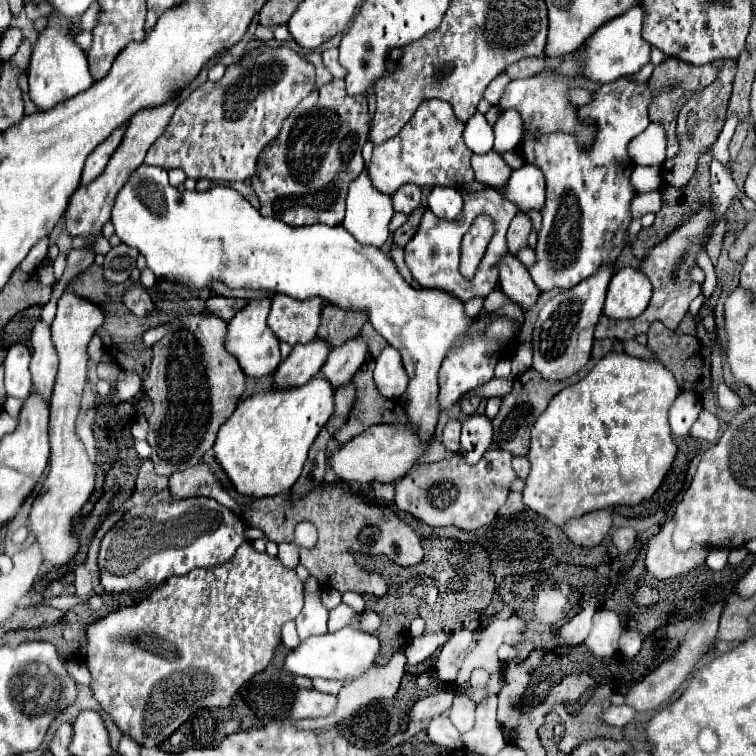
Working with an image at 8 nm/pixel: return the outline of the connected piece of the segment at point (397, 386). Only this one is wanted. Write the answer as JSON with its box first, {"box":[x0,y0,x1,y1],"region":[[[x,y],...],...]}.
{"box":[374,345,408,399],"region":[[[390,345],[382,349],[382,353],[376,359],[374,379],[376,379],[376,385],[380,387],[382,395],[388,395],[392,399],[402,397],[402,393],[406,391],[408,375],[406,375],[402,355],[398,349],[394,349]]]}

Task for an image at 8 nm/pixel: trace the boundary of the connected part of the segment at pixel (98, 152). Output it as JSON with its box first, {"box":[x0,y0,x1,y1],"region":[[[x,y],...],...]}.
{"box":[80,125,126,185],"region":[[[124,125],[120,131],[114,131],[114,133],[110,135],[108,141],[100,143],[100,145],[92,151],[92,155],[90,155],[88,161],[86,161],[86,167],[84,167],[82,183],[80,183],[80,185],[88,185],[88,183],[92,183],[98,175],[102,175],[102,171],[106,169],[106,165],[108,165],[112,153],[116,151],[116,147],[118,147],[120,141],[122,141],[124,129],[126,129],[126,125]]]}

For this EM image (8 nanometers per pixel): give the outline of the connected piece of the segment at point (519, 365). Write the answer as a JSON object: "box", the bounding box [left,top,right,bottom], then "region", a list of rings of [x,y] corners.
{"box":[512,343,532,375],"region":[[[520,343],[512,353],[512,373],[522,375],[532,367],[532,347],[530,343]]]}

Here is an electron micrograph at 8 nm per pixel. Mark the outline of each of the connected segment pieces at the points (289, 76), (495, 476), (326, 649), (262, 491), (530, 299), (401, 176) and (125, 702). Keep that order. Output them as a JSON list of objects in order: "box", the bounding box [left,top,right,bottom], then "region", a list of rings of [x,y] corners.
[{"box":[146,47,314,181],"region":[[[258,47],[246,53],[238,63],[228,65],[220,81],[206,81],[194,89],[188,99],[184,99],[166,131],[148,149],[146,165],[158,165],[166,171],[182,169],[190,179],[216,179],[216,181],[246,181],[256,173],[256,163],[260,153],[268,143],[272,143],[282,123],[292,115],[296,105],[314,89],[314,65],[304,61],[288,47]]]},{"box":[394,449,516,531],"region":[[[488,449],[480,463],[468,465],[458,453],[438,461],[422,463],[408,471],[394,483],[398,509],[414,515],[430,527],[458,527],[462,531],[476,531],[496,519],[498,509],[506,503],[510,485],[516,479],[512,469],[512,455],[500,449]]]},{"box":[284,627,380,681],"region":[[[344,627],[336,633],[326,633],[318,635],[312,639],[306,639],[300,643],[292,653],[288,653],[284,669],[294,675],[304,675],[304,677],[322,677],[322,679],[338,679],[338,681],[348,681],[348,679],[358,679],[360,673],[368,673],[372,667],[376,667],[380,655],[380,643],[374,635],[356,631],[352,627]]]},{"box":[214,375,334,497],"region":[[[314,375],[300,387],[272,387],[238,403],[232,417],[220,427],[214,453],[238,493],[248,497],[288,493],[302,473],[308,449],[320,429],[334,415],[334,387]]]},{"box":[498,253,538,309],"region":[[[506,253],[498,263],[498,277],[500,277],[500,289],[522,305],[522,309],[528,309],[538,299],[538,287],[534,285],[528,269],[510,253]]]},{"box":[368,101,474,195],"region":[[[424,101],[406,127],[390,141],[376,145],[372,161],[368,165],[374,187],[386,195],[392,195],[406,183],[418,187],[454,187],[462,189],[474,181],[470,165],[472,151],[464,143],[464,123],[456,119],[452,107],[446,101]]]},{"box":[86,543,304,747],"region":[[[242,543],[240,551],[236,551],[236,555],[228,563],[214,567],[214,569],[212,567],[196,569],[184,577],[172,577],[162,587],[158,587],[148,599],[144,599],[140,605],[122,607],[116,613],[110,613],[108,617],[104,617],[88,627],[86,665],[94,679],[94,685],[92,685],[94,697],[98,699],[102,709],[116,721],[120,731],[128,731],[142,747],[154,747],[154,745],[162,743],[166,737],[170,737],[194,711],[198,711],[202,707],[228,707],[232,703],[232,697],[238,693],[238,689],[246,681],[250,681],[256,673],[260,673],[268,667],[268,663],[274,657],[276,647],[282,643],[282,637],[280,637],[282,625],[298,617],[298,613],[302,611],[302,603],[304,603],[302,581],[298,579],[296,571],[284,567],[278,557],[270,557],[268,553],[258,553],[252,543]]]}]

